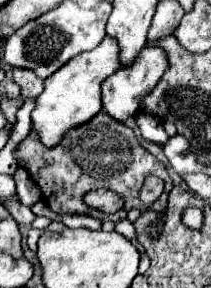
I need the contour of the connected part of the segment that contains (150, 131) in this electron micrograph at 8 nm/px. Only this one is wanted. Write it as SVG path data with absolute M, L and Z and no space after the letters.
M140 112L140 114L136 116L136 126L140 128L140 134L142 134L144 140L154 142L154 144L158 144L158 146L164 146L166 140L170 138L170 136L166 134L166 130L162 128L162 120L158 120L158 118L152 116L152 114Z

